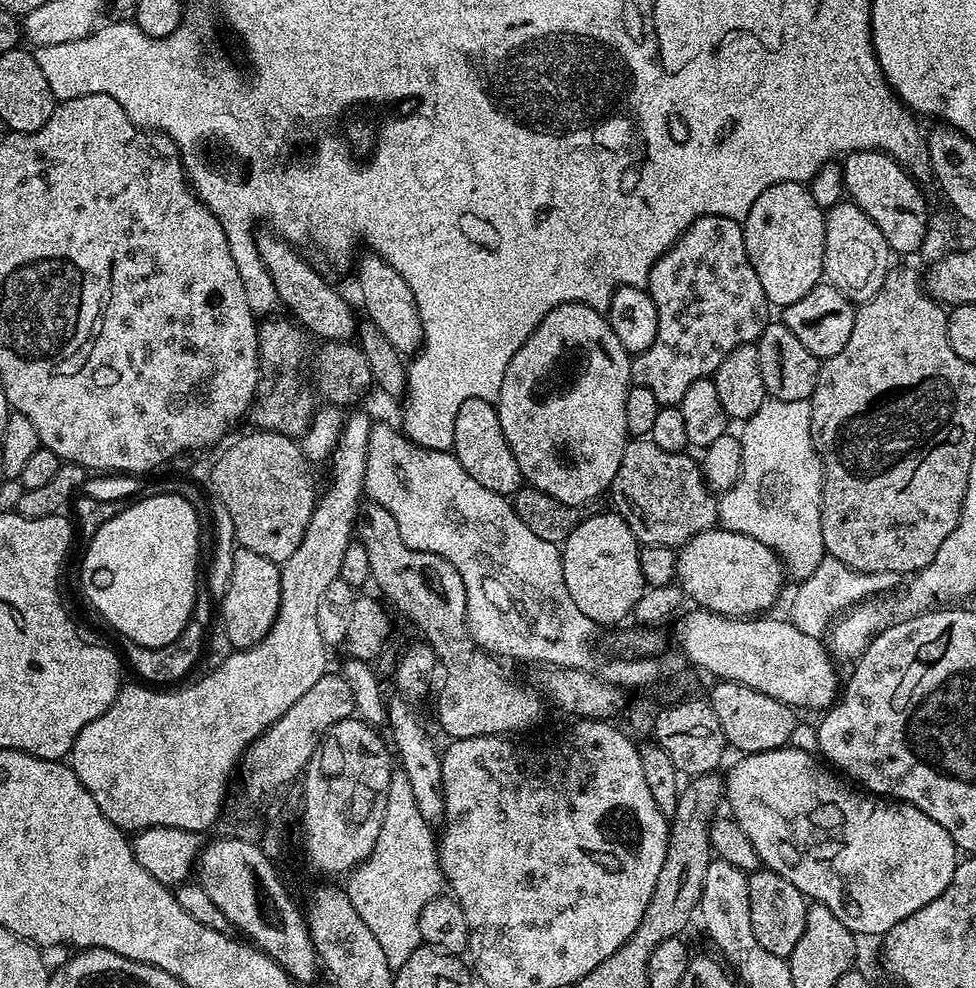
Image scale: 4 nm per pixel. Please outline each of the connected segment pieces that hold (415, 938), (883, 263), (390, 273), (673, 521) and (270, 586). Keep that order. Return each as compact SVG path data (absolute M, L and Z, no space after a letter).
M393 769L390 778L390 790L386 794L386 812L382 814L382 828L378 830L378 840L374 842L374 850L370 850L368 857L366 857L357 868L354 868L351 872L347 873L346 876L346 881L348 880L348 884L346 883L346 891L350 898L350 902L354 902L354 910L358 910L358 918L362 918L362 922L366 922L367 928L374 933L374 939L376 939L378 947L382 950L383 963L388 963L390 966L389 969L392 970L400 968L402 962L406 962L406 958L410 958L410 954L414 954L414 950L421 947L422 941L420 938L420 931L418 930L418 918L422 914L422 906L426 906L426 902L430 902L434 897L441 895L442 889L446 884L438 861L438 842L434 837L434 832L432 836L432 830L434 830L433 825L429 823L426 818L422 816L421 811L418 810L418 805L414 800L413 788L410 785L410 778L406 776L403 769Z
M849 200L828 208L825 213L823 266L825 279L854 304L868 301L881 289L891 267L892 251L878 226L860 207Z
M367 254L360 260L356 268L356 284L360 287L360 300L364 303L364 312L367 319L382 335L390 341L390 346L398 350L400 355L408 358L421 351L424 343L422 318L418 314L418 302L414 302L414 290L406 286L406 278L390 266L381 256Z
M650 438L629 439L624 448L622 462L618 466L618 472L614 474L610 489L611 507L624 519L626 526L630 526L641 545L653 544L679 549L681 544L694 538L694 534L702 534L717 523L717 497L704 480L701 465L697 461L695 464L688 455L687 451L662 450L662 446L658 446Z
M237 547L232 553L234 558L234 570L226 577L228 589L224 592L224 601L220 604L220 616L222 627L226 634L230 634L230 642L233 649L243 650L252 648L267 634L270 626L276 621L276 615L280 609L280 565L270 558L262 558L262 554L254 554L254 550L246 550Z

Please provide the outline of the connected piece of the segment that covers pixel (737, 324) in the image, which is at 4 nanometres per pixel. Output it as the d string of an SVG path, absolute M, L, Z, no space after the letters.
M725 216L698 217L698 219L656 259L654 266L648 272L646 290L654 298L654 306L658 306L658 334L654 334L654 342L650 346L650 350L635 353L635 355L631 357L632 384L646 386L646 390L650 390L650 394L654 394L654 398L658 398L658 402L662 406L679 405L682 394L686 394L686 390L688 390L694 382L715 377L718 366L722 366L722 358L726 358L726 354L730 354L730 350L734 350L743 344L755 344L756 341L760 339L764 327L770 323L770 316L768 316L768 312L770 313L770 305L766 294L762 290L762 282L758 282L758 274L754 274L754 266L750 266L750 262L748 261L746 242L744 241L744 229L741 221L731 220Z

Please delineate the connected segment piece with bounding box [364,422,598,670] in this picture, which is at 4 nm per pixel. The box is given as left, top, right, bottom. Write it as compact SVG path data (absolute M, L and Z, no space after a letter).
M373 423L369 430L364 496L373 504L380 504L398 522L398 534L410 550L438 554L462 574L466 586L466 618L472 641L485 652L508 660L521 660L531 666L550 668L591 669L592 643L598 625L570 598L566 578L562 578L561 549L538 538L512 508L509 497L486 490L477 480L462 470L462 462L451 451L436 452L413 444L403 431L388 424Z

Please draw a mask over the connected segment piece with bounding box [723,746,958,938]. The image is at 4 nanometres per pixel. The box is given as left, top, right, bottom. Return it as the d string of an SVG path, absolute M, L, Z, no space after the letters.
M785 746L765 752L749 752L739 757L740 761L729 770L728 776L723 777L724 800L727 807L728 804L732 807L731 819L746 832L746 838L750 838L754 850L758 850L758 858L763 867L782 874L782 878L786 878L786 882L794 882L794 886L798 886L800 893L809 901L834 910L834 918L838 918L838 922L846 925L853 934L859 934L861 937L863 937L862 935L883 937L885 932L898 926L898 922L910 918L910 914L914 914L914 910L922 910L922 906L926 906L926 902L934 902L934 898L938 898L938 894L942 894L942 890L946 890L946 886L950 886L958 863L956 843L950 838L950 834L946 834L946 830L942 830L942 826L938 826L938 822L934 822L934 818L930 818L930 814L918 810L912 804L869 794L867 791L845 782L831 767L821 763L815 755L812 757L810 753L792 747Z

